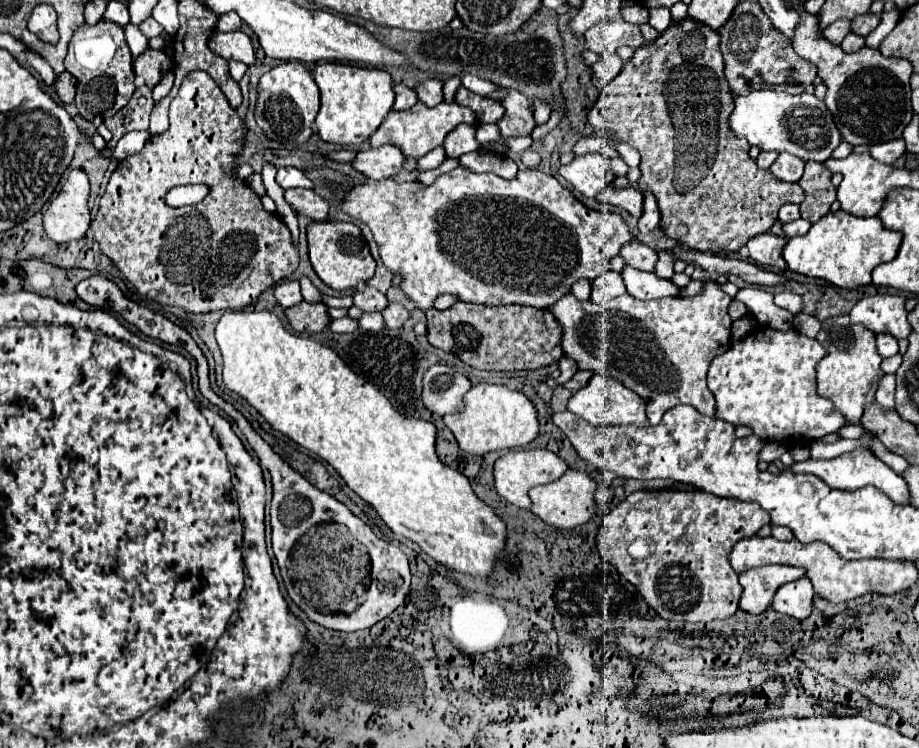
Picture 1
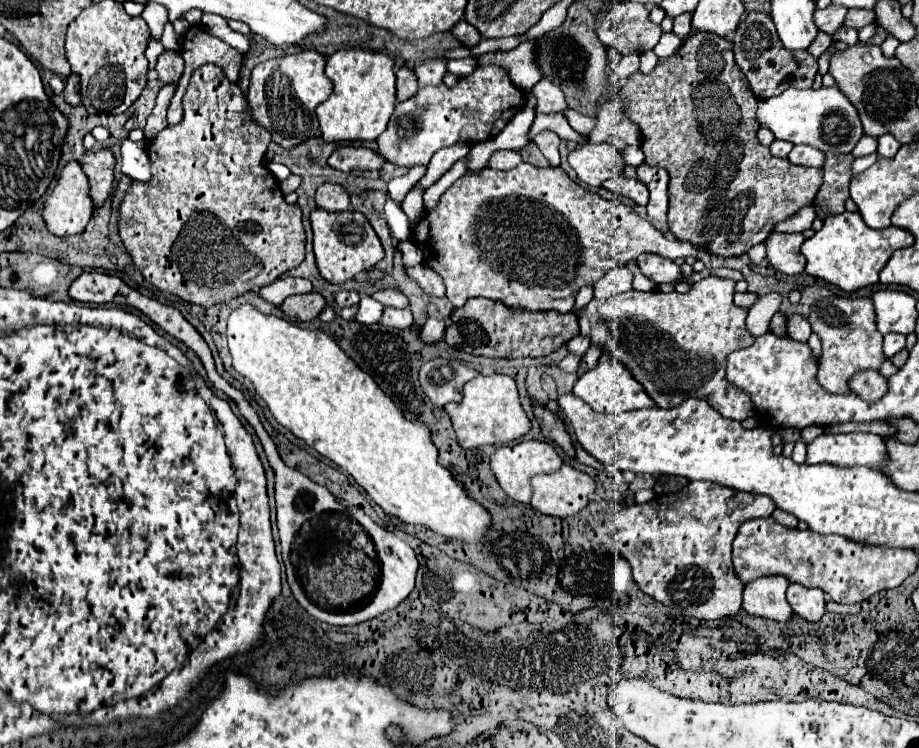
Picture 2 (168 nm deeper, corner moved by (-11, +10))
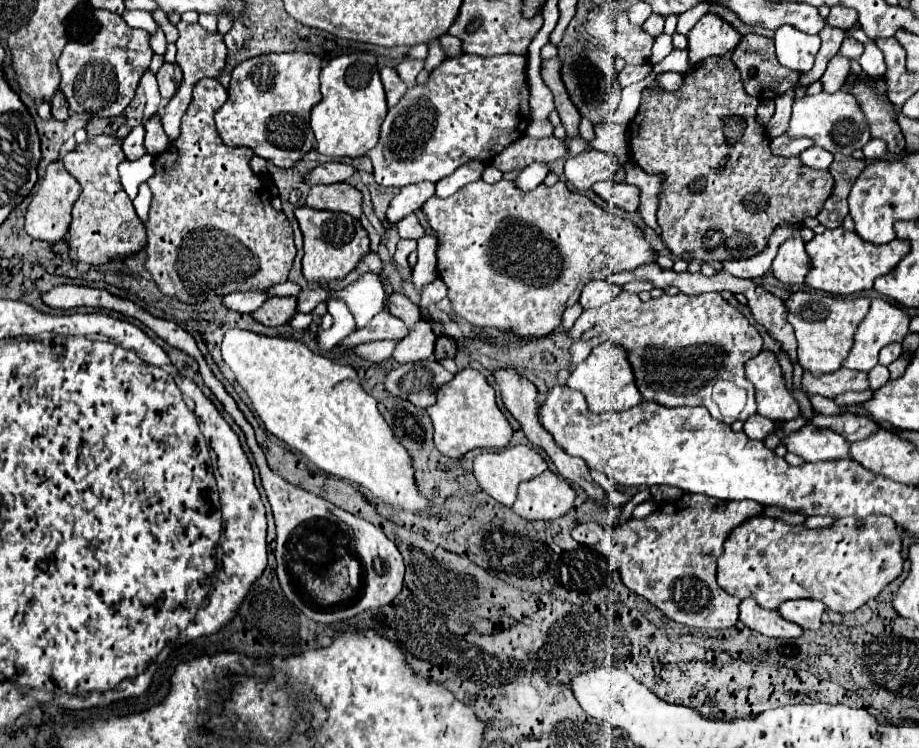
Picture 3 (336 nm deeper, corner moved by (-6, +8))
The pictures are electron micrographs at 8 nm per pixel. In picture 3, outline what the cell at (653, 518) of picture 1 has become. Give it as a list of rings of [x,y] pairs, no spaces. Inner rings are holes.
[[[686,492],[680,500],[660,504],[646,518],[630,518],[618,524],[600,542],[600,550],[620,570],[626,588],[644,596],[670,620],[698,628],[730,628],[738,620],[740,600],[718,586],[716,560],[728,534],[762,510],[758,502],[720,502]]]

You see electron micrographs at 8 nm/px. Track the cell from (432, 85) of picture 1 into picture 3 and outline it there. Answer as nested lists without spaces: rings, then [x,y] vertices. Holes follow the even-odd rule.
[[[404,60],[398,68],[400,78],[408,84],[408,88],[416,86],[416,76],[424,70],[424,60]]]

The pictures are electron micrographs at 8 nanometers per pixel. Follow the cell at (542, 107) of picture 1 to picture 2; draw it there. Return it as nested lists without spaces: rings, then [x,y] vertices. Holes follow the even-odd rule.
[[[541,132],[533,138],[533,142],[537,144],[537,148],[543,152],[543,156],[549,160],[549,166],[559,166],[559,144],[561,144],[561,138],[553,132]]]

